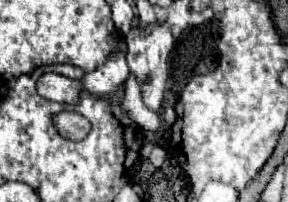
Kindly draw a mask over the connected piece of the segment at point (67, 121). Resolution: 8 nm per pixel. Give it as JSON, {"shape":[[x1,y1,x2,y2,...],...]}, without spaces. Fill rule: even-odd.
{"shape":[[61,112,61,114,57,114,55,116,55,126,57,126,59,134,69,138,69,140,83,140,91,130,91,124,87,122,87,118,83,118,77,112]]}

